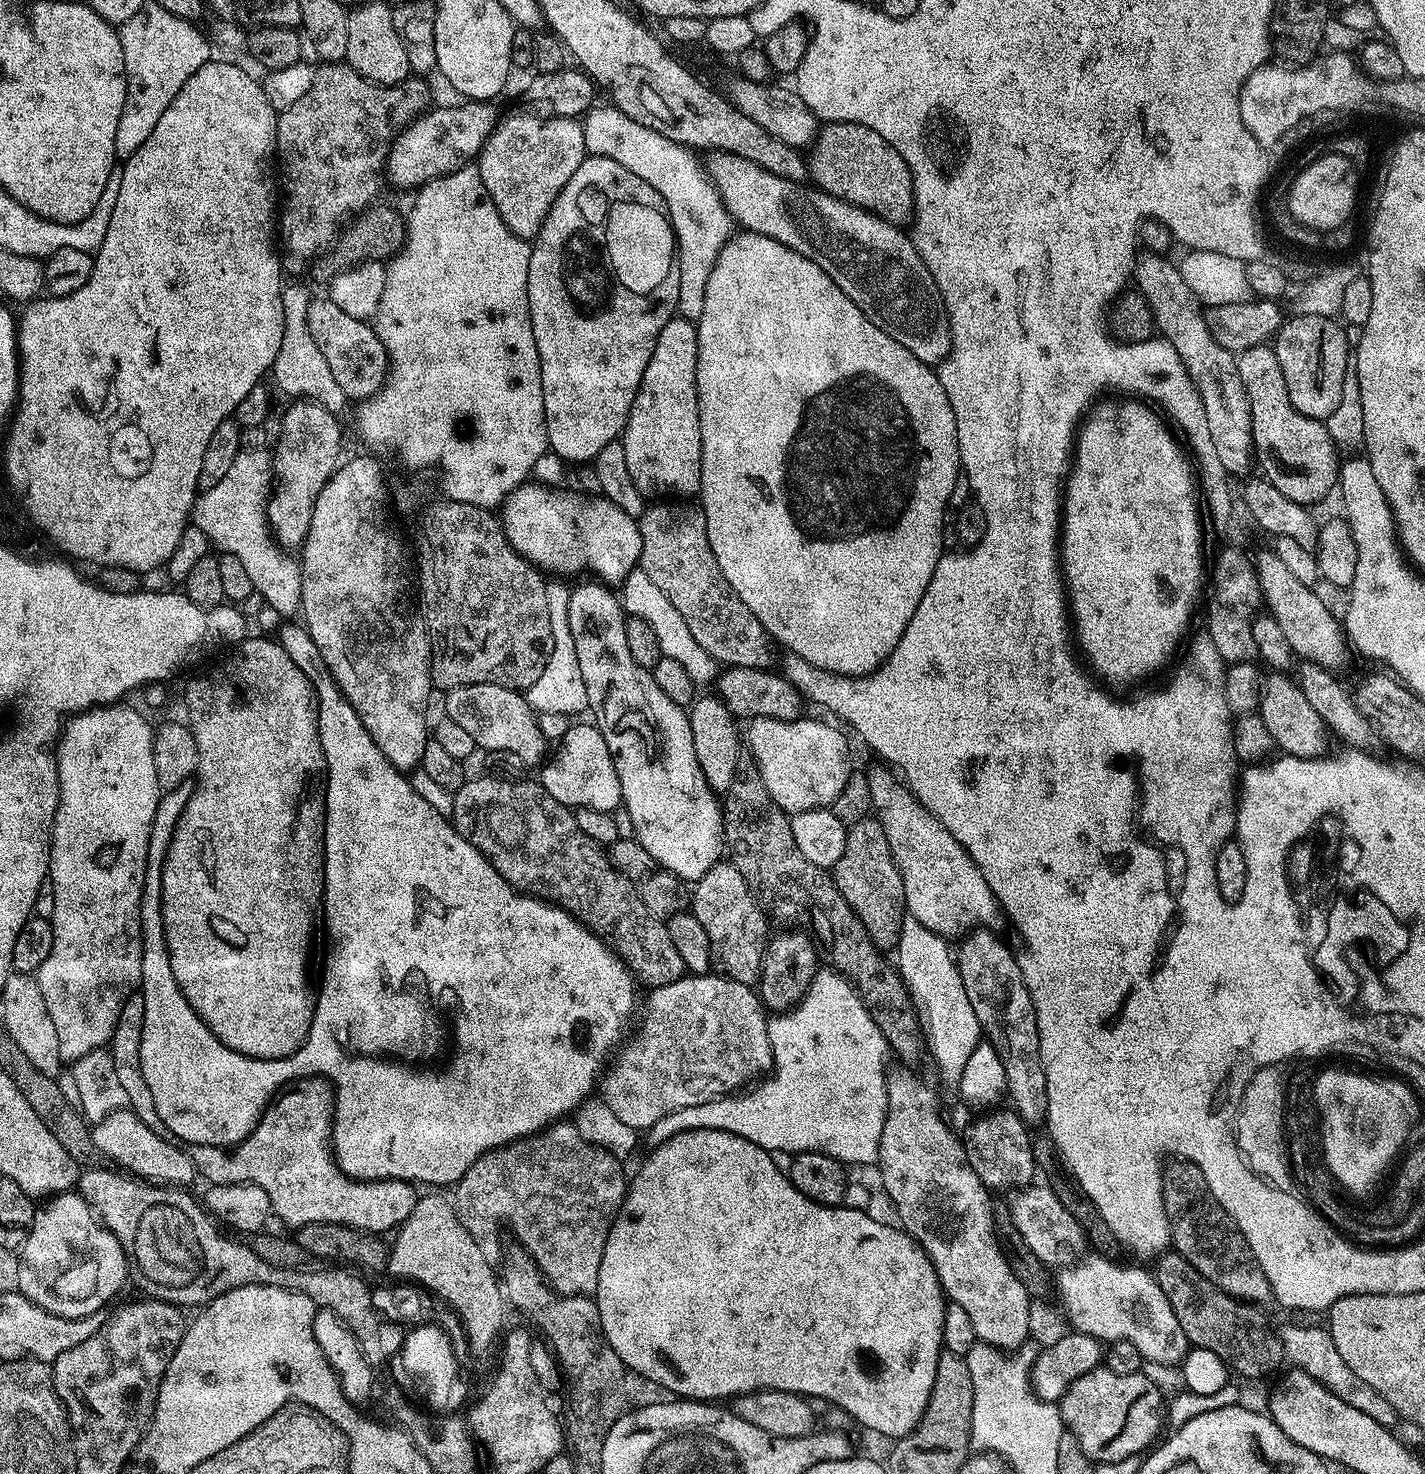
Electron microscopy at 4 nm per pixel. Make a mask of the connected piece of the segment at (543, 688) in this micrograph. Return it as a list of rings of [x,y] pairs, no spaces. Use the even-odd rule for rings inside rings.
[[[548,584],[546,590],[546,606],[550,606],[550,634],[552,635],[552,653],[546,662],[546,670],[534,686],[526,689],[526,699],[533,712],[558,711],[571,717],[574,712],[588,708],[586,698],[586,682],[582,682],[582,669],[578,666],[578,653],[574,650],[574,634],[570,634],[570,618],[568,610],[568,588],[564,584]]]

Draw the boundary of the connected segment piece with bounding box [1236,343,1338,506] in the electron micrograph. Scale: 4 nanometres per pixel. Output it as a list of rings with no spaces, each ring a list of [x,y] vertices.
[[[1267,343],[1254,346],[1236,356],[1236,365],[1250,402],[1254,460],[1264,471],[1261,472],[1263,479],[1282,490],[1286,498],[1313,506],[1338,484],[1338,453],[1336,443],[1328,433],[1327,423],[1294,410],[1282,366],[1278,366],[1275,347]]]

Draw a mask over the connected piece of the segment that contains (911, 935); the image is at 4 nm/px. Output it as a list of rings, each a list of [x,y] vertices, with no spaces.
[[[908,918],[904,921],[904,929],[900,932],[900,964],[898,971],[904,978],[908,991],[922,1017],[926,1030],[926,1042],[932,1046],[932,1054],[940,1066],[940,1072],[948,1079],[952,1090],[958,1089],[962,1078],[960,1060],[964,1060],[964,1036],[968,1036],[968,1024],[980,1024],[978,1014],[974,1014],[974,1006],[970,1006],[970,997],[966,994],[966,986],[962,986],[962,974],[957,961],[948,953],[949,941],[931,932],[916,920]]]

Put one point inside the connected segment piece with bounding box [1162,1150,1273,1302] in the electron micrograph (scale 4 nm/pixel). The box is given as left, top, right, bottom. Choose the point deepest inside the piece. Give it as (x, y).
(1199, 1231)

